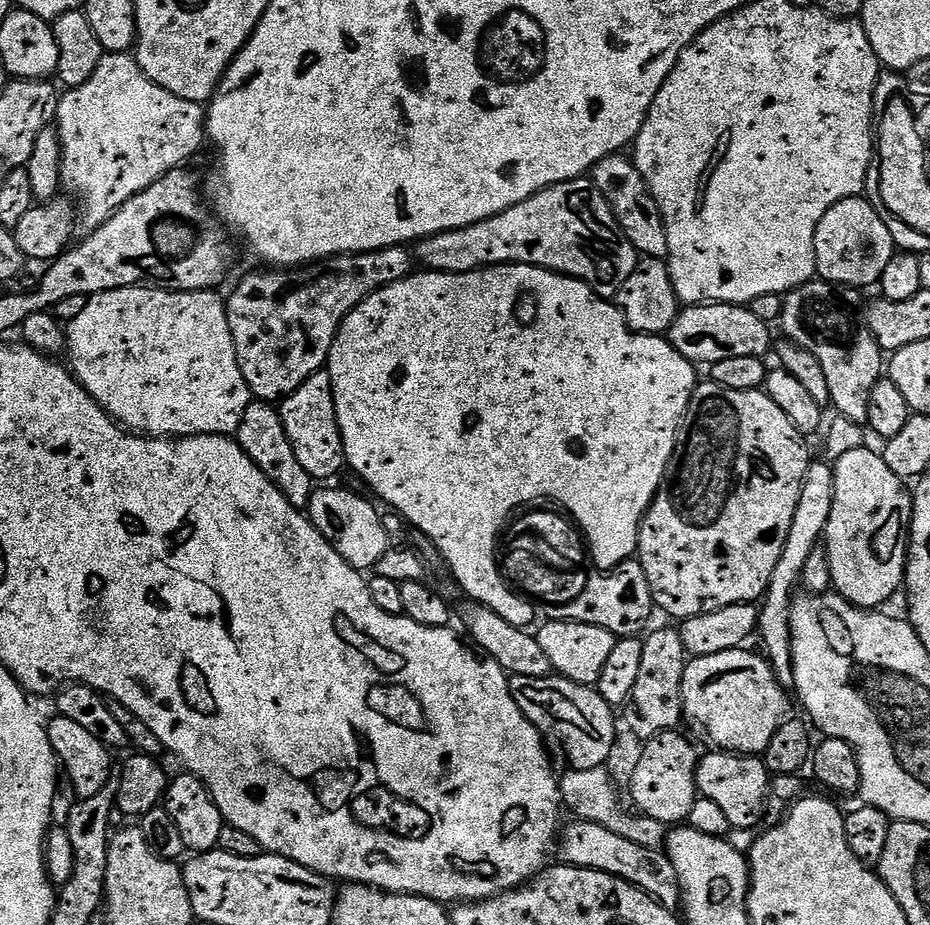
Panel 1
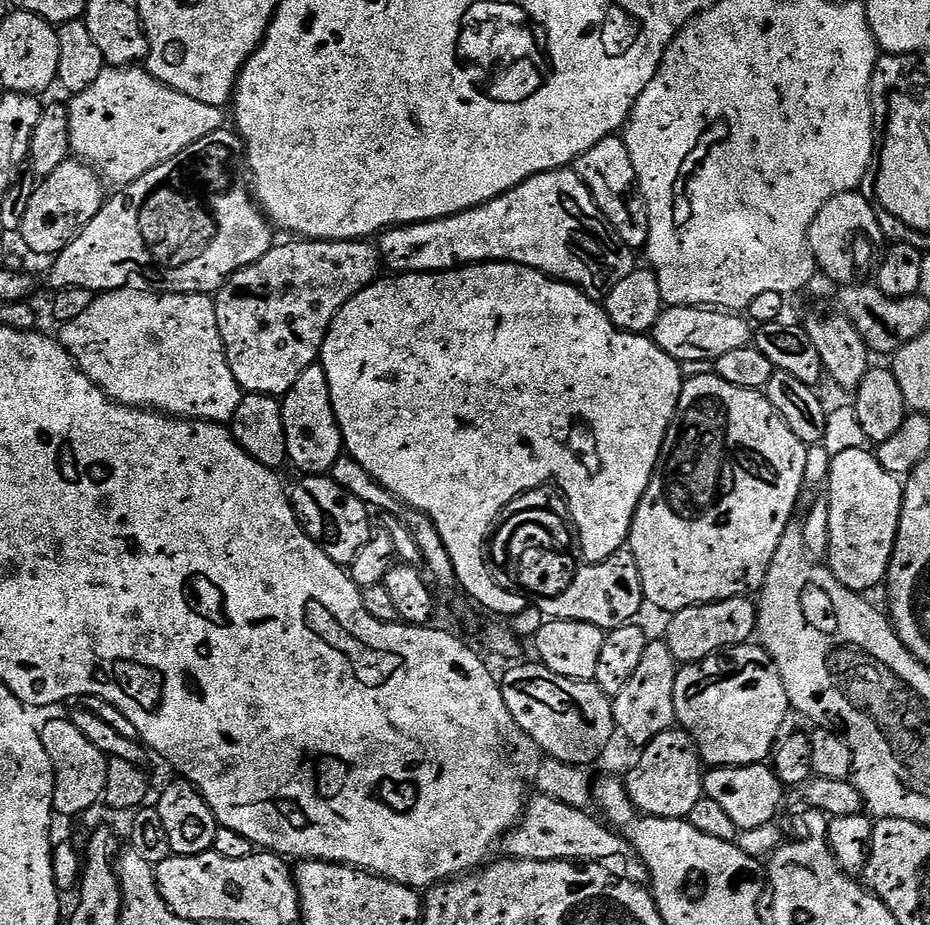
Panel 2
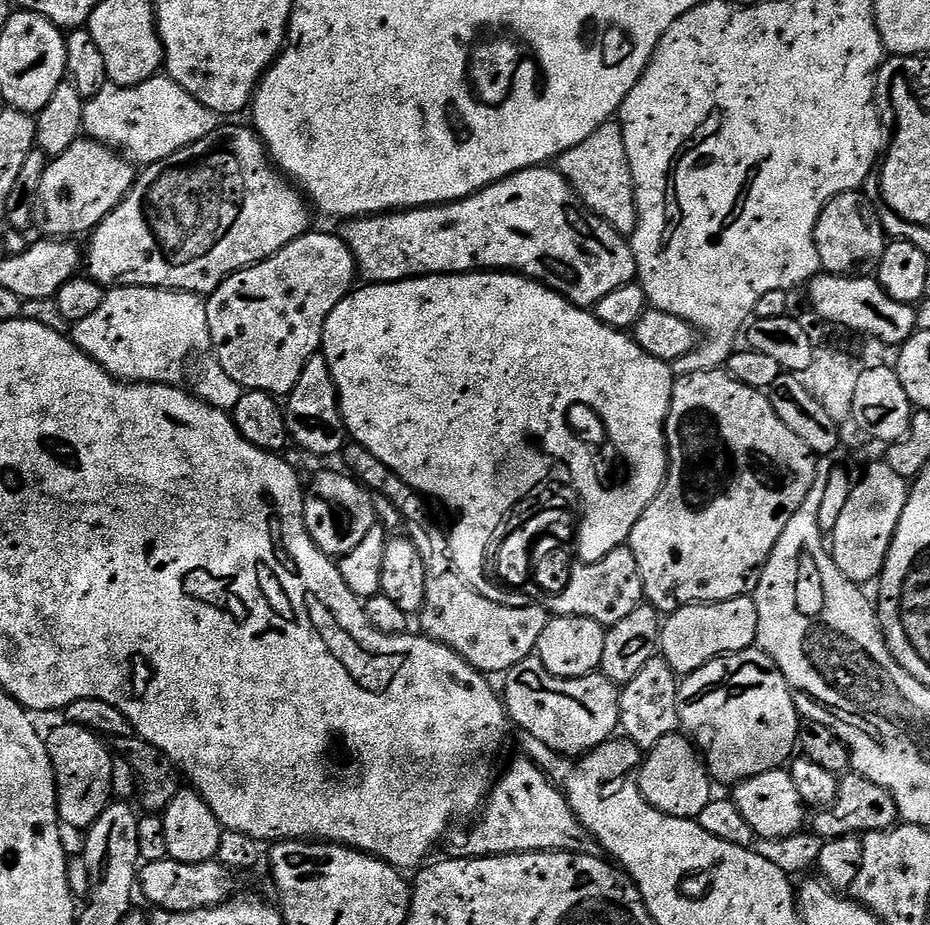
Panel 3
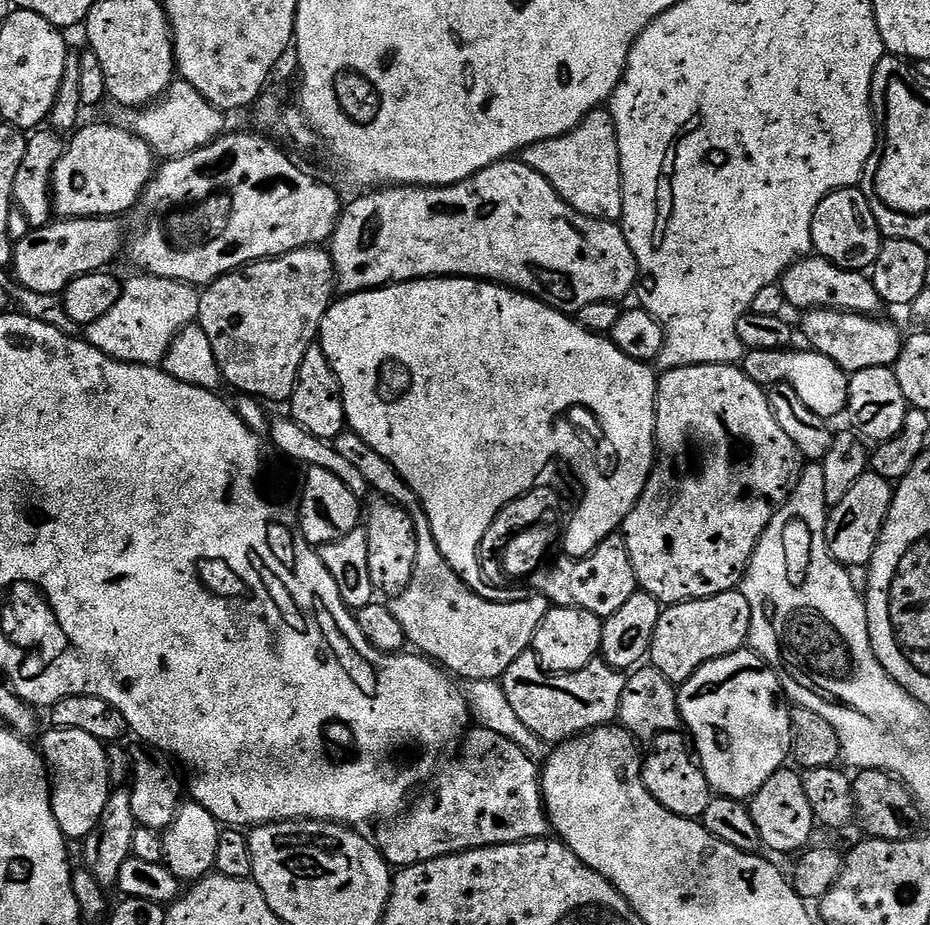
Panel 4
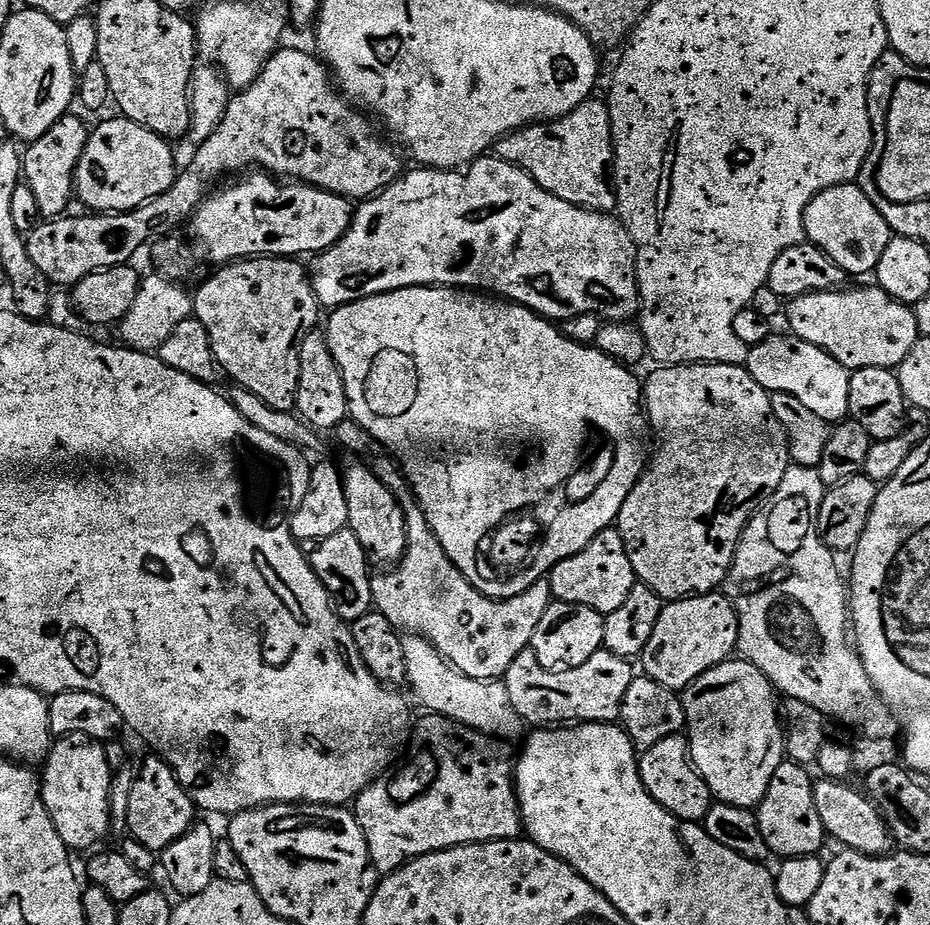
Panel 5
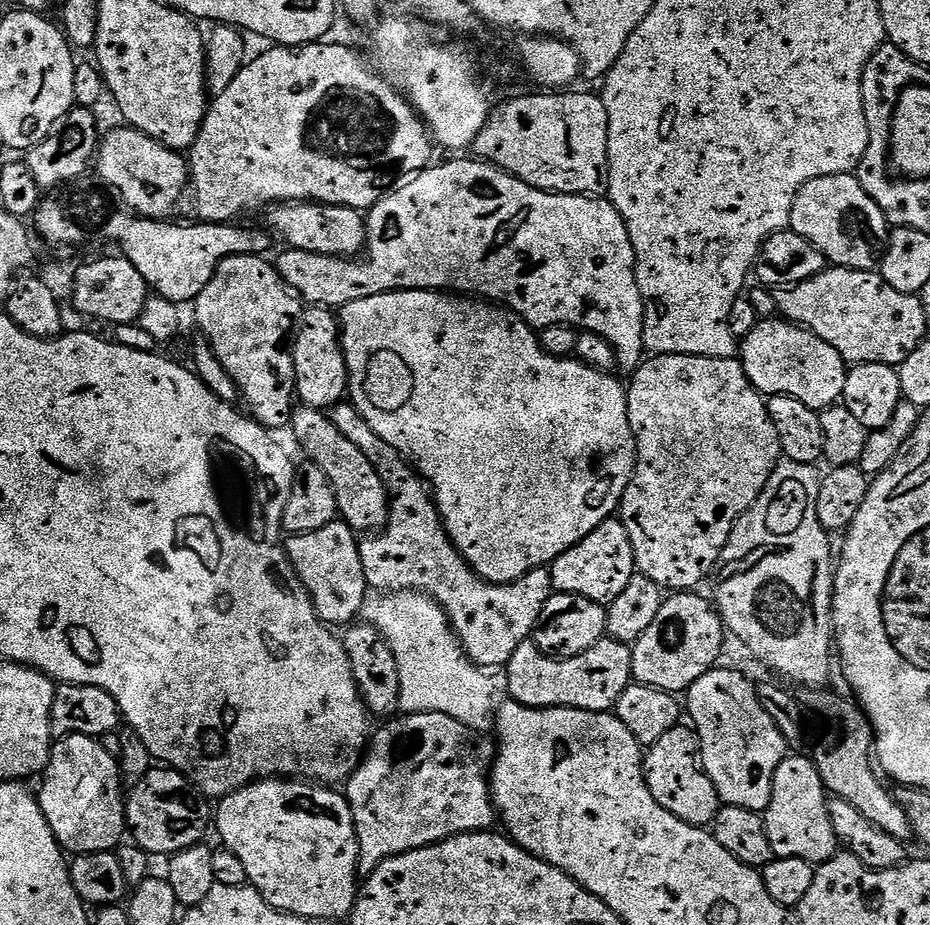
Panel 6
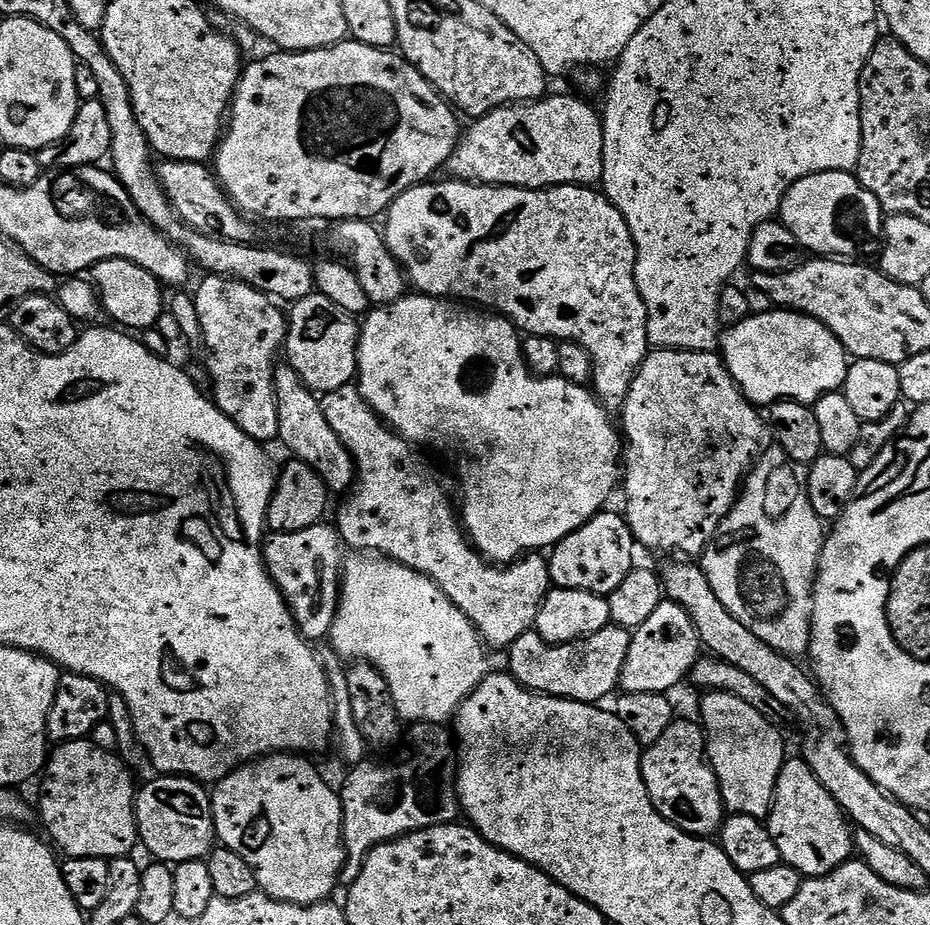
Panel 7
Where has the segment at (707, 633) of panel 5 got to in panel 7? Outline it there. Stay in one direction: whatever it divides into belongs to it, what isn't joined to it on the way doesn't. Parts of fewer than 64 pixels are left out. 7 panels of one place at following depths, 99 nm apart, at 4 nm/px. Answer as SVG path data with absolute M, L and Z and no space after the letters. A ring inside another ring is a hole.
M665 598L658 610L654 610L654 614L650 614L650 618L632 632L630 654L626 654L619 687L634 694L671 693L671 688L691 677L692 668L701 656L700 634L690 614L680 604Z

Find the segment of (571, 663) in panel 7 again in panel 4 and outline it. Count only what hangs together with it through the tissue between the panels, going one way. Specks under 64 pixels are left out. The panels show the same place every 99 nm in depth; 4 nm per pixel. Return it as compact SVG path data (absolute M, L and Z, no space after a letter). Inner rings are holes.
M531 650L522 653L502 677L506 698L510 698L510 706L514 706L514 714L522 718L522 726L529 728L542 742L548 743L549 740L549 745L552 746L571 740L574 736L583 736L584 733L591 732L594 728L611 725L620 715L622 690L627 681L628 676L621 669L611 668L600 658L591 660L585 668L577 672L563 674L546 672L540 667L535 652Z

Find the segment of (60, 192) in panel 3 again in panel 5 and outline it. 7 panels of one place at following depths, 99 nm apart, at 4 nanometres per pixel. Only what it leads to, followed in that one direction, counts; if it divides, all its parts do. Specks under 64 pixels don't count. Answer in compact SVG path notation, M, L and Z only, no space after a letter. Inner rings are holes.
M117 115L115 119L104 120L97 128L93 127L89 131L86 150L76 167L75 195L78 200L80 196L81 202L88 207L85 209L96 214L115 214L134 210L148 200L166 194L166 190L170 190L178 175L176 156L172 153L173 145L165 137L146 130L146 126L138 126L138 122L128 120L125 116Z

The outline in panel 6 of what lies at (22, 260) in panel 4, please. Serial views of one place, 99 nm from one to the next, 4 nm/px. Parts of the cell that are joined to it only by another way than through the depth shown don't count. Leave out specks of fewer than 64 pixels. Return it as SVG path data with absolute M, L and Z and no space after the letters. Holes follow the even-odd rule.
M301 44L299 48L283 46L269 47L269 52L261 54L257 60L249 59L243 70L222 90L220 96L211 101L207 116L204 117L198 138L192 143L187 157L190 173L190 196L192 192L193 217L210 224L227 224L235 221L235 216L244 216L247 212L256 212L259 208L287 204L289 202L311 202L314 204L333 204L343 208L371 210L389 192L393 191L405 178L411 178L417 172L424 171L433 163L432 148L434 141L427 124L412 104L381 76L371 63L368 64L352 48L344 44Z

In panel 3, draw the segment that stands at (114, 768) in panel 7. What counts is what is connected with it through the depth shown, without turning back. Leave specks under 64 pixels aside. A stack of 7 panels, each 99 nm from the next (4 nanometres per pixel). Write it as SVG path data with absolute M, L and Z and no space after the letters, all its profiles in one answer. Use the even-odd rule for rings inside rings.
M61 722L52 733L47 733L46 743L52 765L56 771L56 811L61 821L72 828L87 830L113 799L110 786L113 753L97 733L77 724Z

